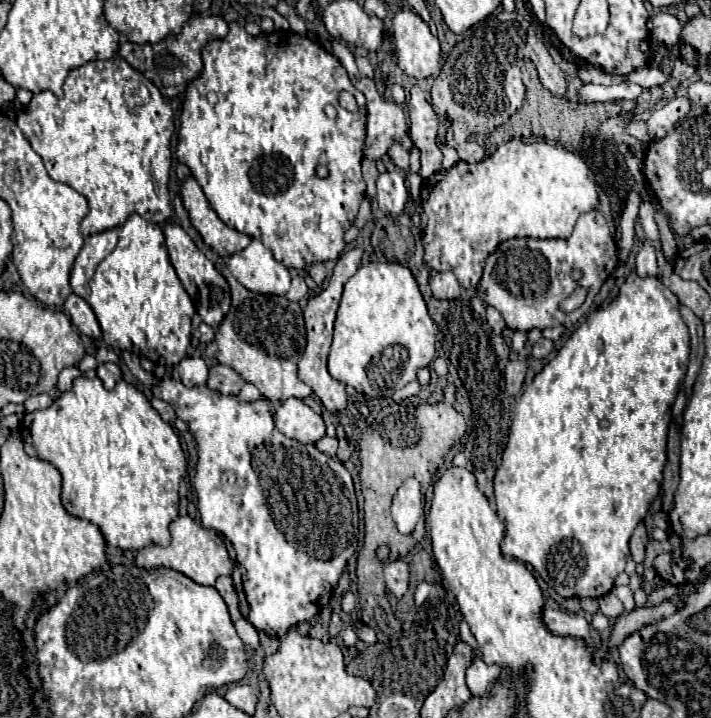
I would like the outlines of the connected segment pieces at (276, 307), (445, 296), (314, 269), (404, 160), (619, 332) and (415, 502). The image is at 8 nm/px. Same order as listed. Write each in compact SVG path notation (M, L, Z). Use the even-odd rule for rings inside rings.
M232 274L224 278L228 280L232 290L232 310L218 326L216 338L208 344L206 354L220 364L234 368L246 382L258 386L262 396L270 402L284 402L290 397L303 400L310 396L312 389L303 382L298 382L296 376L298 360L302 358L302 350L306 348L302 308L296 302L286 300L286 296L252 294L250 290L240 286L240 282L236 282ZM294 340L300 340L300 348L294 348Z
M432 272L430 288L438 300L454 300L460 296L460 284L452 272Z
M316 262L316 264L312 264L312 266L308 268L308 274L310 274L310 278L320 286L320 284L324 282L324 278L326 278L326 266L324 266L322 262Z
M394 143L390 146L388 155L397 167L405 171L409 170L410 151L406 150L401 144Z
M636 270L630 272L626 282L620 286L620 294L608 306L602 306L588 316L588 320L558 350L556 358L550 360L542 368L542 372L534 376L532 384L524 390L518 404L514 406L508 444L502 454L502 466L494 476L494 496L498 506L498 518L506 526L506 536L502 540L504 556L514 556L522 562L532 564L534 570L564 598L586 598L586 596L600 598L612 590L614 578L624 570L628 560L628 540L634 528L638 526L638 522L644 520L650 504L658 498L662 488L670 408L686 376L688 358L690 358L690 334L688 334L688 326L684 324L678 312L676 294L670 292L656 276L640 276Z
M408 478L400 486L400 490L392 502L392 516L396 520L398 530L402 534L412 534L422 512L424 512L424 504L422 504L420 482L416 478Z

